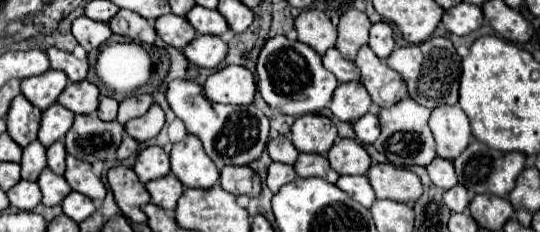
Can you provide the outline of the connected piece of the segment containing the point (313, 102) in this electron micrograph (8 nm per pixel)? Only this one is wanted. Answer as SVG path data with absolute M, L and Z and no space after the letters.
M273 36L265 42L257 60L257 88L261 98L283 114L301 116L325 108L339 82L321 64L321 56L303 42L291 42L285 36Z

